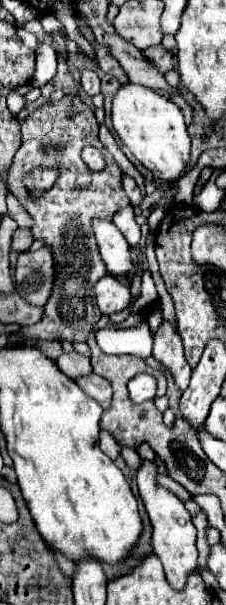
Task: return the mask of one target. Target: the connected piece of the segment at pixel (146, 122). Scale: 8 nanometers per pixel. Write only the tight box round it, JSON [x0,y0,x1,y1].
[112,82,190,182]

